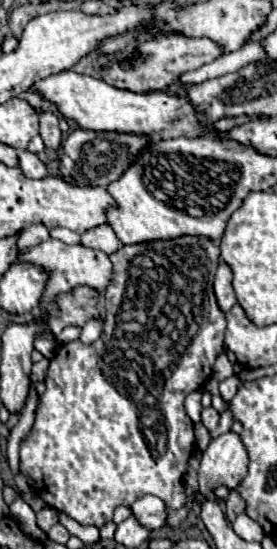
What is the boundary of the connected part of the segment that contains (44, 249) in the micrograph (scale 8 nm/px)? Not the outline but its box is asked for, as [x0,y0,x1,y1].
[18,240,112,312]

